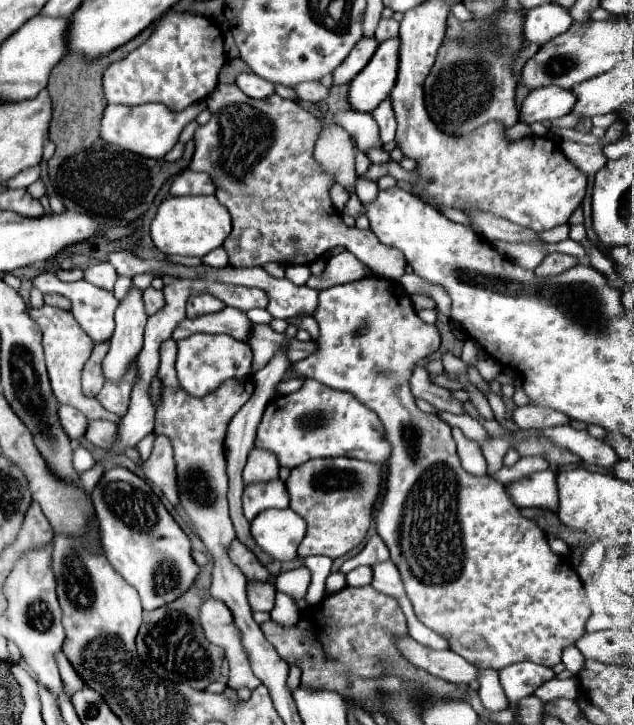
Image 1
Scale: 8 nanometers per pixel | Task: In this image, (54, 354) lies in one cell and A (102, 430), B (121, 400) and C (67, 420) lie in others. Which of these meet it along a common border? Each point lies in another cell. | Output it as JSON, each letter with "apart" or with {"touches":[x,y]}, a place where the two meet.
{"A":{"touches":[103,419]},"B":{"touches":[107,409]},"C":{"touches":[76,408]}}

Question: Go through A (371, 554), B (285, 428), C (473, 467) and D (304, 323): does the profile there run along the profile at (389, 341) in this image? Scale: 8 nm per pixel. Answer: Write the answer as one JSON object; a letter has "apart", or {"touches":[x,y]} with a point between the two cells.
{"A":{"touches":[385,545]},"B":{"touches":[363,404]},"C":{"touches":[459,457]},"D":{"touches":[317,326]}}

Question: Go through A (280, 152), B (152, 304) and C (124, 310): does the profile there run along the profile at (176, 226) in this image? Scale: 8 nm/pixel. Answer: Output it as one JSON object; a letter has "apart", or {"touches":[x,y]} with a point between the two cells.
{"A":{"touches":[229,216]},"B":"apart","C":"apart"}

